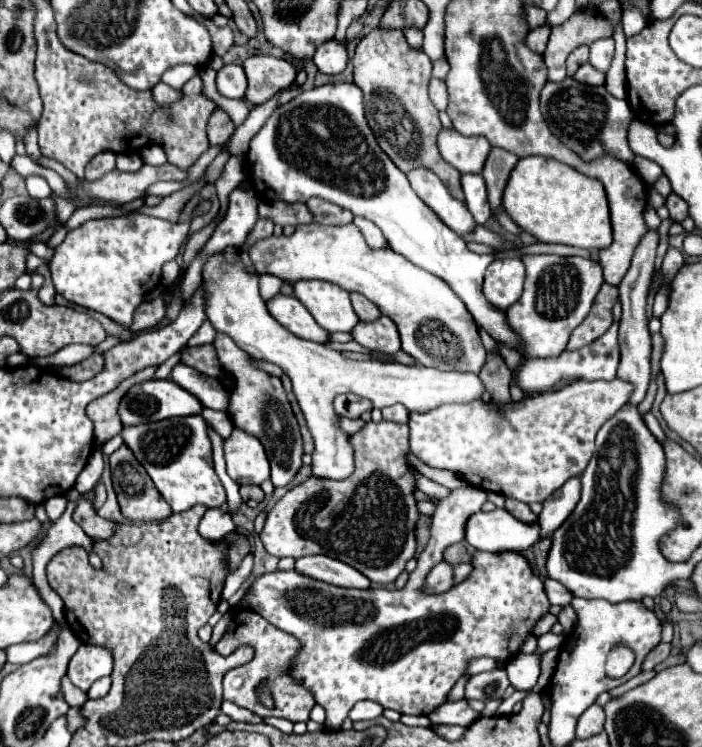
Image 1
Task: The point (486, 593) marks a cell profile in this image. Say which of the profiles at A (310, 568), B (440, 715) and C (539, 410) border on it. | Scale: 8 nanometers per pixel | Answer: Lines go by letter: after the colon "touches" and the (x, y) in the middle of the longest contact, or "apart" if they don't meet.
A: touches (330, 583)
B: touches (437, 707)
C: touches (478, 488)

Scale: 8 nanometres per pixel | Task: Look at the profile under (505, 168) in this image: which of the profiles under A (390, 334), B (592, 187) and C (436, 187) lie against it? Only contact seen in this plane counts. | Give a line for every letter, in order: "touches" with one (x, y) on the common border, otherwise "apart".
A: apart
B: touches (507, 182)
C: apart

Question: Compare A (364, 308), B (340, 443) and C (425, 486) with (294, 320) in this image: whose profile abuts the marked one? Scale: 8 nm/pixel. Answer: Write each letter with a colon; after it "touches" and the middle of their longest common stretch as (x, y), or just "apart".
A: apart
B: touches (288, 329)
C: apart

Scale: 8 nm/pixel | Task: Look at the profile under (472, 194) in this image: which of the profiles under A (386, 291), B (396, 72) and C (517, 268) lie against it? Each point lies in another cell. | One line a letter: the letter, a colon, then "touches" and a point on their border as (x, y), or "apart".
A: apart
B: touches (461, 187)
C: apart

